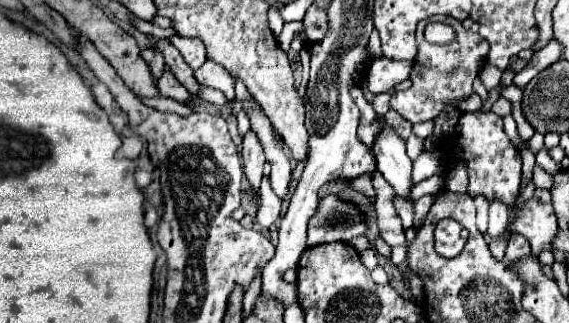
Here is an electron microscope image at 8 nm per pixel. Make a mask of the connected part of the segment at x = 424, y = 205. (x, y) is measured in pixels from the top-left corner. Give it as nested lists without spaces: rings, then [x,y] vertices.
[[[431,194],[425,195],[415,202],[415,216],[413,221],[414,231],[418,231],[424,224],[430,205],[432,205]]]

